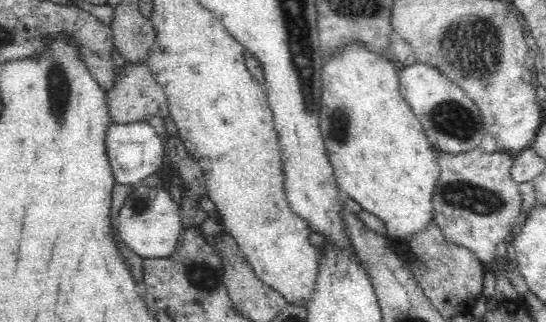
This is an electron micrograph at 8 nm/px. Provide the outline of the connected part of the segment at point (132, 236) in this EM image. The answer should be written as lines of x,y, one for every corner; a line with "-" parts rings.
134,186
132,196
120,208
118,212
118,236
120,240
132,248
134,254
142,256
144,260
152,258
168,258
174,254
176,244
180,240
180,232
184,230
182,222
182,210
180,206
170,198
170,192
164,192
162,188
144,188
144,186

